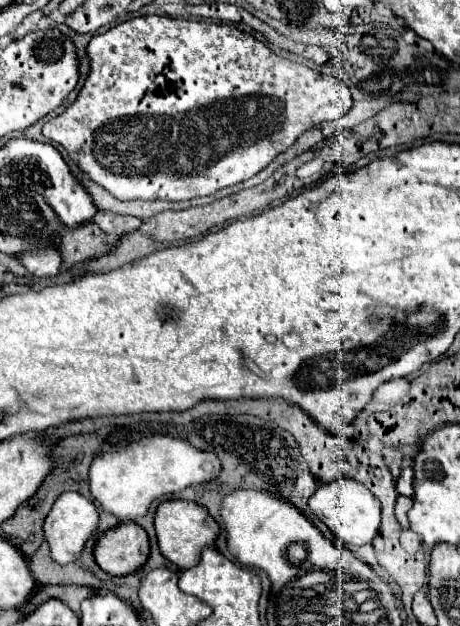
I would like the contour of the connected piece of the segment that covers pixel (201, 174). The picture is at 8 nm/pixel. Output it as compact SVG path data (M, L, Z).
M143 16L127 20L105 34L93 36L93 40L87 46L89 56L89 76L77 96L77 100L67 108L63 114L51 118L43 126L43 136L61 144L69 158L79 166L83 174L89 176L95 184L103 186L111 196L117 200L193 200L211 196L227 186L239 184L257 172L261 172L271 160L275 160L279 154L283 154L287 148L291 148L301 134L311 130L313 126L329 120L337 120L345 116L351 108L351 92L349 88L335 78L333 74L323 74L315 68L309 68L301 62L289 60L281 54L275 54L265 42L257 40L253 34L243 32L231 24L211 24L211 22L197 22L197 20L181 20L181 18L169 18L169 16Z

